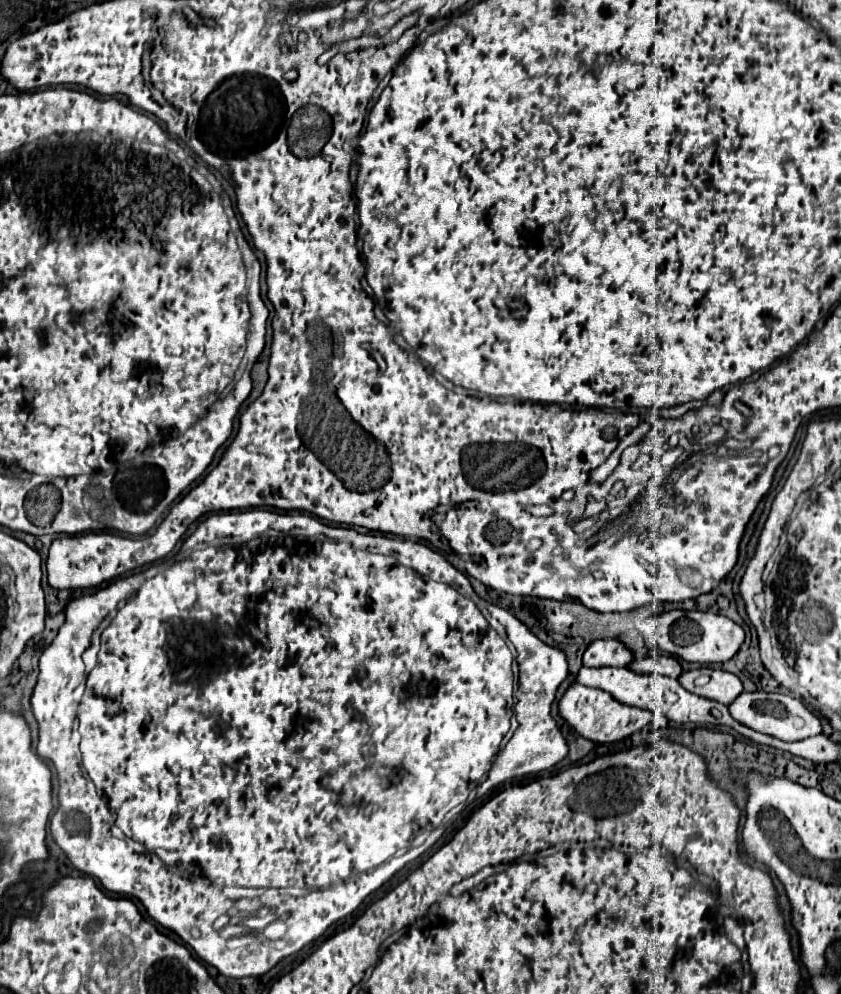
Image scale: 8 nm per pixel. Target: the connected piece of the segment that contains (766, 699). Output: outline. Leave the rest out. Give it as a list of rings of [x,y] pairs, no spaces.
[[[743,692],[731,706],[729,712],[733,718],[737,718],[743,726],[749,726],[757,732],[777,736],[779,740],[803,740],[821,734],[821,722],[819,718],[797,698],[785,696],[785,694],[767,694],[767,692]]]

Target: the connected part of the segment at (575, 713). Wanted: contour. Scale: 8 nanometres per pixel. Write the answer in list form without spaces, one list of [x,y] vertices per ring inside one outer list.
[[[577,682],[571,684],[569,690],[563,694],[563,698],[559,702],[559,714],[583,738],[589,738],[589,740],[599,742],[599,744],[609,744],[609,742],[623,740],[623,738],[639,732],[643,726],[647,726],[651,722],[651,714],[649,712],[645,712],[641,708],[625,706],[625,704],[617,702],[611,694],[607,694],[603,690],[593,690],[593,688],[581,686]]]

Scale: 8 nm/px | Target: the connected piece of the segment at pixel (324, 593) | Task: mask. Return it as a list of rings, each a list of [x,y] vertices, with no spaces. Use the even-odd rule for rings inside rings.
[[[254,508],[254,509],[253,509],[253,511],[246,511],[246,512],[230,512],[230,513],[229,513],[229,512],[222,512],[222,513],[214,513],[214,514],[211,514],[211,515],[212,515],[212,516],[209,516],[209,517],[208,517],[208,518],[207,518],[207,520],[205,520],[205,522],[201,522],[201,524],[198,524],[198,526],[197,526],[197,529],[196,529],[196,530],[195,530],[195,532],[194,532],[194,533],[193,533],[193,534],[192,534],[192,535],[191,535],[191,536],[189,536],[189,537],[188,537],[188,538],[187,538],[187,539],[186,539],[186,540],[184,540],[184,542],[183,542],[183,544],[182,544],[182,546],[181,546],[181,548],[180,548],[180,550],[179,550],[179,551],[178,551],[178,553],[177,553],[177,555],[176,555],[176,556],[175,556],[175,560],[174,560],[174,562],[173,562],[173,564],[171,564],[171,566],[169,566],[169,568],[165,568],[165,570],[163,570],[163,569],[157,569],[157,564],[158,564],[158,562],[157,562],[157,563],[154,563],[154,564],[152,564],[152,565],[153,565],[153,566],[151,566],[151,567],[149,567],[149,568],[146,568],[146,569],[145,569],[145,570],[142,570],[142,571],[139,571],[139,574],[131,574],[131,576],[127,576],[127,578],[121,578],[121,580],[115,580],[115,582],[111,582],[111,584],[109,584],[109,586],[107,586],[107,588],[101,588],[101,590],[99,590],[99,592],[95,592],[95,594],[91,594],[91,596],[81,596],[81,598],[77,598],[77,600],[73,600],[73,602],[69,602],[69,606],[67,606],[67,610],[65,610],[65,616],[67,616],[67,620],[65,620],[65,624],[63,624],[63,626],[61,626],[61,630],[59,630],[59,634],[57,634],[57,636],[55,636],[55,640],[53,640],[53,642],[51,642],[51,646],[47,646],[47,648],[45,648],[45,650],[43,650],[43,654],[41,654],[41,660],[39,660],[39,670],[41,670],[41,672],[39,672],[39,680],[37,680],[37,686],[35,686],[35,690],[33,690],[33,696],[31,696],[31,706],[33,706],[33,714],[35,714],[35,718],[37,718],[37,722],[39,722],[39,744],[37,744],[37,754],[39,754],[39,756],[41,756],[41,758],[49,758],[49,760],[51,760],[51,762],[53,762],[53,766],[55,766],[55,770],[57,770],[57,774],[59,774],[59,808],[57,808],[57,812],[55,812],[55,816],[53,816],[53,818],[51,818],[51,826],[49,826],[49,828],[51,828],[51,836],[53,836],[53,838],[55,838],[55,842],[57,842],[57,844],[59,844],[59,846],[61,846],[61,848],[63,848],[63,852],[65,852],[65,854],[67,854],[67,856],[69,856],[69,860],[71,860],[71,862],[73,862],[73,866],[75,866],[75,868],[77,868],[77,870],[81,870],[81,872],[85,872],[85,874],[87,874],[87,876],[91,876],[91,878],[95,878],[95,880],[97,880],[97,882],[99,882],[99,884],[101,884],[101,886],[103,886],[103,888],[107,888],[107,890],[109,890],[109,892],[115,892],[115,894],[123,894],[123,896],[135,896],[135,898],[139,898],[139,900],[141,900],[141,902],[143,902],[143,906],[145,906],[145,910],[147,910],[147,914],[149,914],[149,916],[151,916],[151,918],[153,918],[153,920],[155,920],[155,922],[156,922],[156,923],[159,923],[159,924],[161,924],[161,926],[163,926],[163,928],[167,928],[167,930],[171,930],[171,932],[175,932],[175,934],[177,934],[177,936],[179,936],[179,938],[181,938],[181,940],[183,940],[183,941],[184,941],[184,942],[185,942],[185,943],[186,943],[186,944],[189,944],[189,945],[191,945],[191,947],[192,947],[192,949],[193,949],[193,950],[194,950],[194,951],[195,951],[195,954],[196,954],[196,955],[197,955],[197,957],[198,957],[198,958],[199,958],[199,959],[200,959],[200,960],[202,960],[202,961],[203,961],[203,962],[207,962],[207,964],[211,964],[211,966],[215,966],[215,968],[217,968],[217,970],[219,970],[219,972],[221,972],[221,974],[223,974],[223,976],[229,976],[229,978],[245,978],[245,976],[261,976],[261,974],[265,974],[265,972],[267,972],[267,970],[271,970],[271,968],[273,968],[273,966],[275,966],[275,964],[277,964],[277,962],[279,962],[279,960],[281,960],[281,958],[285,958],[285,956],[289,956],[289,954],[293,954],[293,952],[297,952],[297,950],[301,950],[301,948],[303,948],[303,946],[305,946],[305,944],[309,944],[309,942],[311,942],[311,940],[315,940],[315,938],[319,938],[319,936],[321,936],[321,934],[323,934],[323,932],[325,932],[325,930],[327,930],[327,928],[329,928],[329,926],[331,926],[331,924],[333,924],[333,922],[337,922],[337,920],[339,920],[339,918],[343,918],[343,916],[347,916],[347,914],[351,914],[351,912],[353,912],[353,910],[355,910],[355,908],[357,908],[357,906],[359,906],[359,904],[361,904],[361,902],[363,902],[363,900],[365,900],[365,896],[367,896],[367,894],[371,894],[371,892],[373,892],[373,890],[377,890],[377,888],[379,888],[379,886],[381,886],[381,884],[385,884],[385,882],[387,882],[387,880],[389,880],[389,878],[391,878],[391,876],[393,876],[393,874],[395,874],[395,872],[397,872],[397,870],[399,870],[399,868],[403,868],[403,867],[404,867],[404,866],[405,866],[405,865],[406,865],[406,864],[407,864],[407,863],[409,863],[409,862],[410,862],[410,861],[412,861],[412,860],[414,860],[414,859],[416,859],[416,858],[418,858],[418,857],[419,857],[419,856],[420,856],[420,855],[421,855],[421,854],[423,854],[423,853],[424,853],[424,852],[425,852],[425,851],[426,851],[426,850],[428,850],[428,849],[429,849],[429,848],[430,848],[430,847],[432,847],[432,846],[433,846],[433,845],[434,845],[434,844],[435,844],[435,843],[436,843],[436,842],[437,842],[437,840],[438,840],[438,839],[439,839],[439,838],[440,838],[440,837],[441,837],[441,836],[442,836],[442,835],[443,835],[443,833],[444,833],[444,832],[445,832],[445,830],[446,830],[446,828],[447,828],[447,826],[448,826],[448,824],[446,824],[446,822],[445,822],[445,814],[447,814],[447,812],[449,812],[449,810],[451,810],[451,808],[455,808],[455,806],[457,806],[457,804],[461,804],[461,802],[465,802],[465,800],[467,800],[467,796],[469,796],[469,792],[471,792],[471,790],[473,790],[473,788],[475,788],[475,786],[477,786],[477,784],[479,784],[479,782],[481,782],[481,778],[483,778],[483,776],[485,776],[485,774],[487,774],[487,772],[489,772],[489,776],[487,776],[487,778],[485,778],[485,782],[483,782],[483,784],[481,784],[481,786],[478,786],[478,789],[477,789],[477,797],[480,797],[480,796],[482,796],[482,795],[484,795],[484,794],[485,794],[485,792],[487,792],[487,790],[489,790],[489,788],[493,788],[493,786],[497,786],[497,784],[501,784],[501,782],[505,782],[505,780],[511,780],[511,778],[517,778],[517,776],[523,776],[523,774],[533,774],[533,772],[541,772],[541,770],[547,770],[547,768],[551,768],[551,766],[555,766],[555,764],[559,764],[559,762],[561,762],[561,760],[563,760],[563,758],[565,758],[565,756],[567,756],[567,752],[569,752],[569,746],[567,746],[567,740],[565,740],[565,738],[563,738],[563,734],[561,734],[561,730],[559,730],[559,726],[557,726],[557,722],[555,722],[555,720],[553,720],[553,718],[551,718],[551,704],[553,704],[553,700],[555,700],[555,694],[557,694],[557,688],[559,688],[559,684],[561,684],[561,682],[563,682],[563,680],[565,680],[565,678],[567,678],[567,674],[569,674],[569,672],[567,672],[567,658],[565,658],[565,654],[563,654],[563,652],[561,652],[561,650],[559,650],[559,648],[551,648],[551,646],[547,646],[547,644],[545,644],[545,642],[541,642],[541,640],[539,640],[539,638],[537,638],[537,636],[535,636],[535,634],[533,634],[533,632],[531,632],[531,630],[529,630],[529,628],[527,628],[527,626],[525,626],[525,624],[523,624],[523,622],[519,622],[519,620],[517,620],[517,618],[515,618],[515,616],[513,616],[513,614],[509,614],[509,612],[507,612],[507,610],[503,610],[503,608],[499,608],[499,606],[495,606],[495,604],[489,604],[489,602],[485,602],[485,600],[481,600],[481,598],[479,598],[479,596],[477,596],[477,594],[475,594],[475,592],[473,592],[473,588],[471,588],[471,586],[469,586],[469,582],[467,582],[467,580],[465,580],[465,582],[463,582],[463,584],[461,584],[461,586],[459,586],[459,588],[457,588],[457,590],[455,590],[455,588],[449,588],[449,586],[451,586],[451,582],[449,582],[449,578],[447,578],[447,570],[453,570],[453,572],[457,572],[457,570],[455,570],[455,568],[453,568],[453,566],[451,566],[451,564],[449,564],[449,562],[447,562],[447,560],[443,560],[443,556],[441,556],[441,554],[437,554],[437,552],[435,552],[435,550],[431,550],[431,548],[427,548],[427,546],[423,546],[423,544],[415,544],[415,542],[413,542],[413,546],[411,546],[411,542],[409,542],[409,540],[389,540],[389,556],[387,556],[387,554],[371,554],[371,552],[365,552],[365,548],[367,548],[367,546],[365,546],[365,544],[367,544],[367,540],[363,540],[363,542],[361,542],[361,544],[363,544],[363,550],[357,550],[357,548],[359,548],[359,534],[357,534],[357,532],[355,532],[355,530],[351,530],[351,528],[339,528],[339,526],[327,526],[327,524],[323,524],[323,522],[321,522],[321,520],[317,520],[317,518],[313,518],[313,516],[307,516],[307,514],[302,514],[302,513],[301,513],[301,514],[298,514],[298,513],[299,513],[299,512],[295,512],[295,511],[293,511],[293,512],[290,512],[290,513],[289,513],[289,512],[288,512],[288,513],[277,513],[277,512],[273,512],[273,511],[271,511],[271,512],[270,512],[270,510],[269,510],[269,509],[264,509],[264,508],[262,508],[262,509],[261,509],[261,508],[259,508],[259,509],[257,509],[257,508]],[[311,526],[317,526],[317,530],[313,530],[313,532],[317,532],[317,534],[325,534],[325,536],[327,536],[327,538],[317,538],[317,536],[315,536],[315,538],[309,538],[309,536],[307,536],[307,530],[309,530],[309,528],[311,528]],[[220,540],[223,540],[223,542],[225,542],[225,544],[221,544],[221,546],[218,546],[218,542],[219,542],[219,541],[220,541]],[[413,564],[415,564],[415,570],[421,570],[421,574],[425,574],[425,576],[421,576],[421,574],[419,574],[419,572],[413,572],[413,568],[401,568],[401,566],[413,566]],[[433,572],[441,572],[441,576],[439,576],[439,582],[435,582],[435,580],[429,580],[429,578],[427,578],[427,576],[433,576]],[[121,600],[125,600],[125,606],[123,606],[123,608],[121,608],[121,610],[119,610],[119,612],[117,612],[117,611],[118,611],[118,610],[113,610],[113,608],[117,608],[117,606],[119,606],[119,602],[121,602]],[[487,622],[489,622],[489,624],[491,624],[491,626],[493,626],[493,628],[495,628],[495,630],[497,630],[497,632],[499,632],[499,634],[503,634],[503,636],[505,636],[505,638],[507,638],[507,640],[508,640],[508,642],[509,642],[509,648],[510,648],[510,649],[511,649],[511,650],[509,650],[509,648],[507,648],[507,644],[505,644],[505,640],[503,640],[503,638],[501,638],[501,636],[499,636],[499,634],[497,634],[497,632],[495,632],[495,630],[493,630],[493,634],[491,634],[491,628],[489,628],[489,624],[487,624]],[[73,690],[75,690],[75,692],[74,692],[74,694],[75,694],[75,697],[76,697],[76,700],[79,700],[79,701],[80,701],[80,700],[81,700],[81,698],[82,698],[82,696],[83,696],[83,700],[81,700],[81,704],[79,704],[79,720],[78,720],[78,718],[77,718],[77,709],[78,709],[78,707],[77,707],[77,704],[75,704],[75,700],[73,700]],[[503,736],[505,736],[505,737],[511,737],[511,740],[509,740],[509,742],[507,742],[507,746],[505,746],[505,748],[501,748],[501,752],[499,752],[499,746],[501,746],[501,740],[503,740]],[[127,836],[129,836],[129,838],[135,838],[135,840],[137,840],[137,842],[139,842],[139,844],[143,844],[143,846],[145,846],[145,848],[147,848],[147,850],[149,850],[149,852],[145,852],[145,850],[141,850],[141,848],[139,848],[139,846],[137,846],[137,842],[135,842],[135,840],[129,840],[129,838],[127,838]],[[379,864],[383,864],[383,870],[373,870],[373,872],[369,872],[369,870],[371,870],[371,868],[375,868],[375,866],[379,866]],[[237,886],[259,886],[259,888],[253,888],[253,898],[237,898],[237,900],[231,900],[231,898],[230,898],[230,899],[229,899],[229,898],[225,898],[225,897],[227,897],[227,896],[225,896],[225,894],[223,894],[223,890],[225,890],[225,888],[245,888],[245,887],[237,887]],[[271,912],[273,912],[273,921],[275,921],[275,920],[277,920],[277,919],[282,919],[282,920],[284,920],[284,921],[285,921],[285,922],[286,922],[286,924],[287,924],[287,927],[288,927],[288,929],[287,929],[287,934],[285,934],[285,937],[283,937],[283,938],[282,938],[282,939],[279,939],[279,940],[276,940],[276,941],[271,941],[271,940],[267,940],[267,941],[266,941],[266,942],[263,942],[263,943],[253,943],[253,941],[252,941],[252,940],[248,940],[248,932],[243,932],[243,931],[242,931],[242,930],[243,930],[243,929],[242,929],[242,928],[230,928],[230,926],[232,926],[232,925],[236,925],[236,924],[239,924],[239,925],[240,925],[240,923],[241,923],[241,920],[242,920],[242,919],[243,919],[243,918],[248,918],[248,917],[252,917],[252,916],[256,916],[256,917],[263,917],[263,916],[265,916],[265,915],[267,915],[267,914],[269,914],[269,913],[271,913]],[[228,913],[238,913],[238,922],[237,922],[237,923],[236,923],[236,922],[235,922],[235,921],[233,921],[233,920],[232,920],[232,918],[231,918],[231,919],[230,919],[230,917],[229,917],[229,916],[228,916],[228,915],[227,915],[227,914],[228,914]]]

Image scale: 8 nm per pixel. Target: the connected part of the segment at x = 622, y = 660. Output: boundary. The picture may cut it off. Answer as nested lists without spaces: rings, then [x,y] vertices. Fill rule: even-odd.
[[[595,640],[583,654],[583,666],[629,666],[633,662],[633,652],[625,648],[619,640]]]

